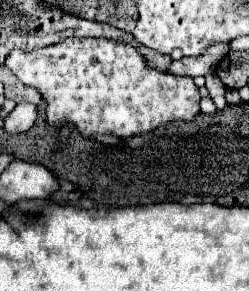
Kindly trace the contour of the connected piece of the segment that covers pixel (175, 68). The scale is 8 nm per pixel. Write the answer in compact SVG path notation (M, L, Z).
M212 44L206 48L202 56L196 58L182 58L178 62L170 64L170 74L174 76L204 76L208 72L214 72L222 58L228 54L228 44Z

